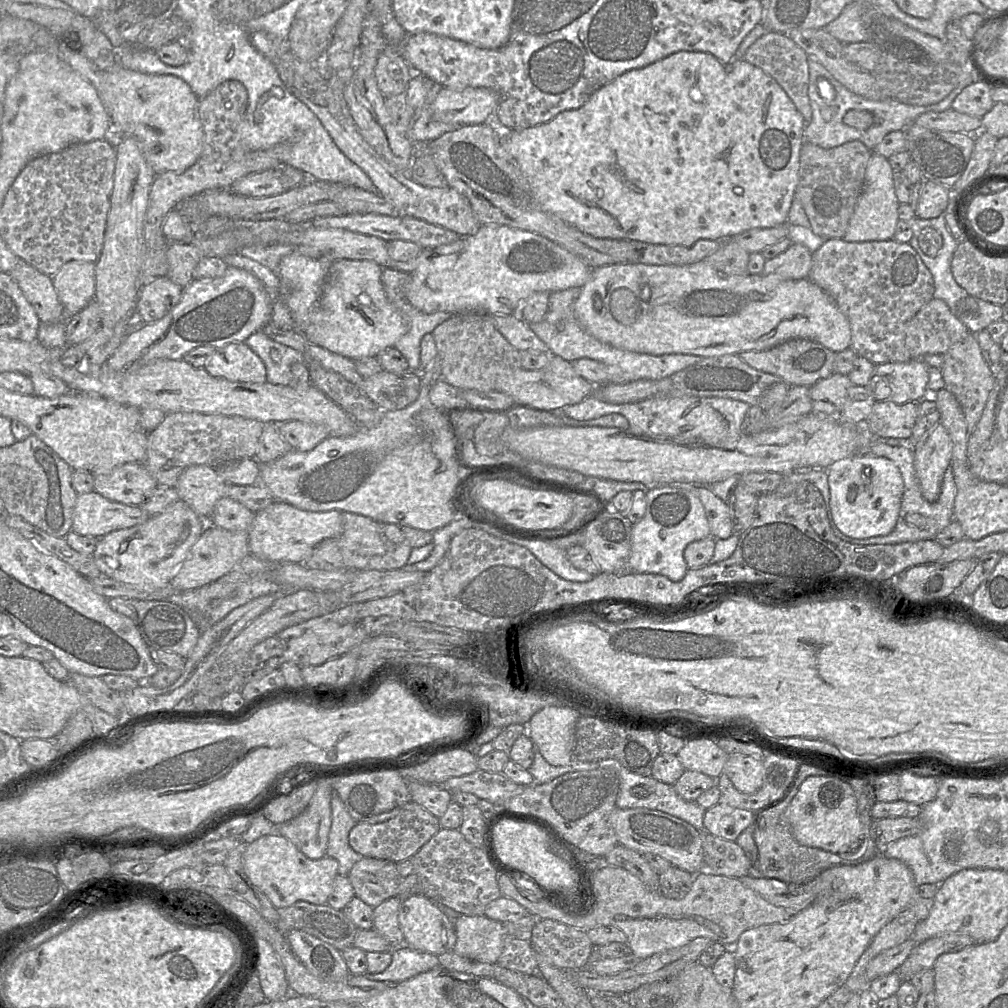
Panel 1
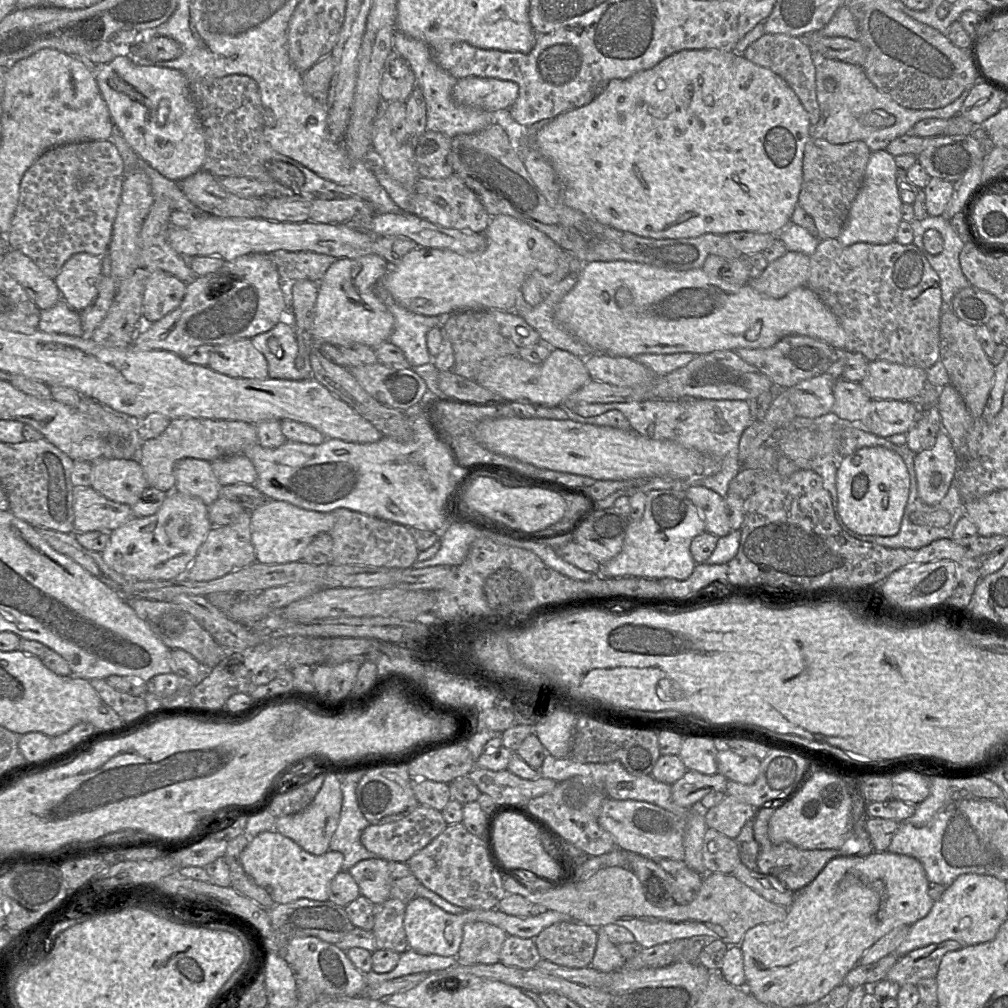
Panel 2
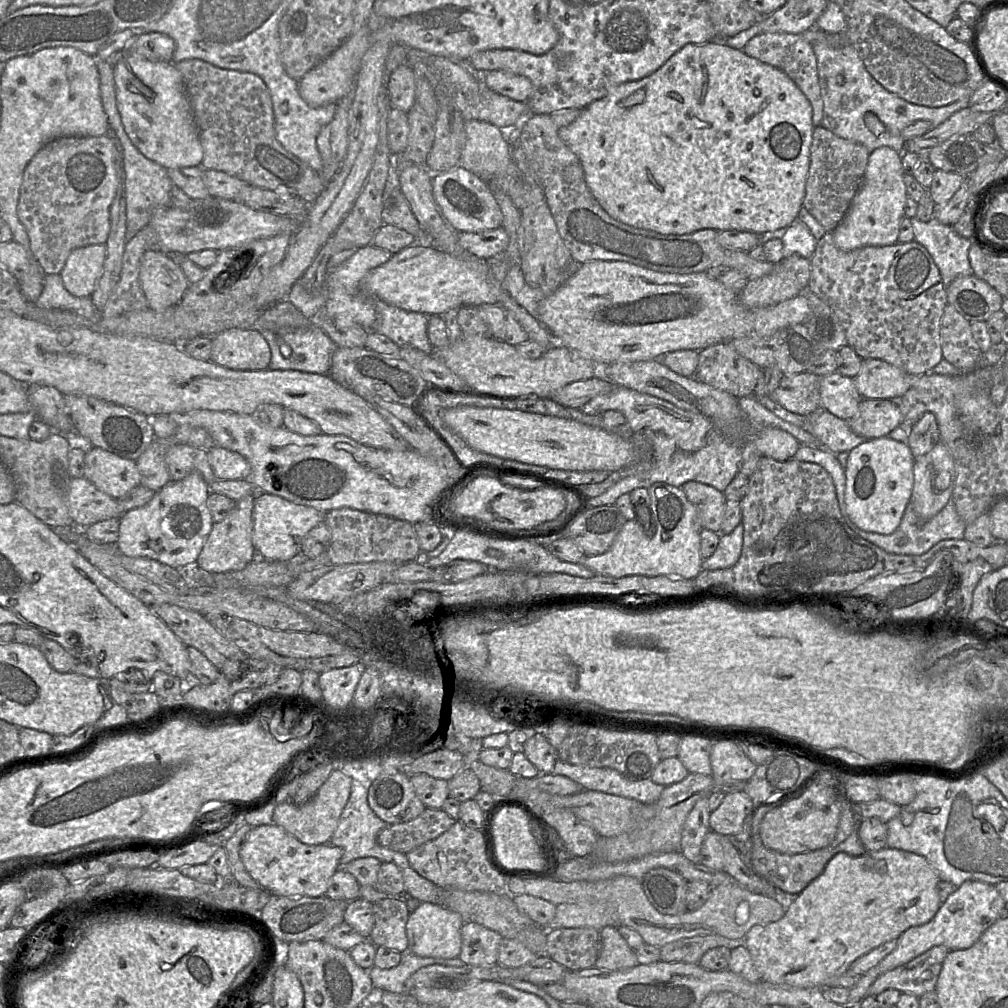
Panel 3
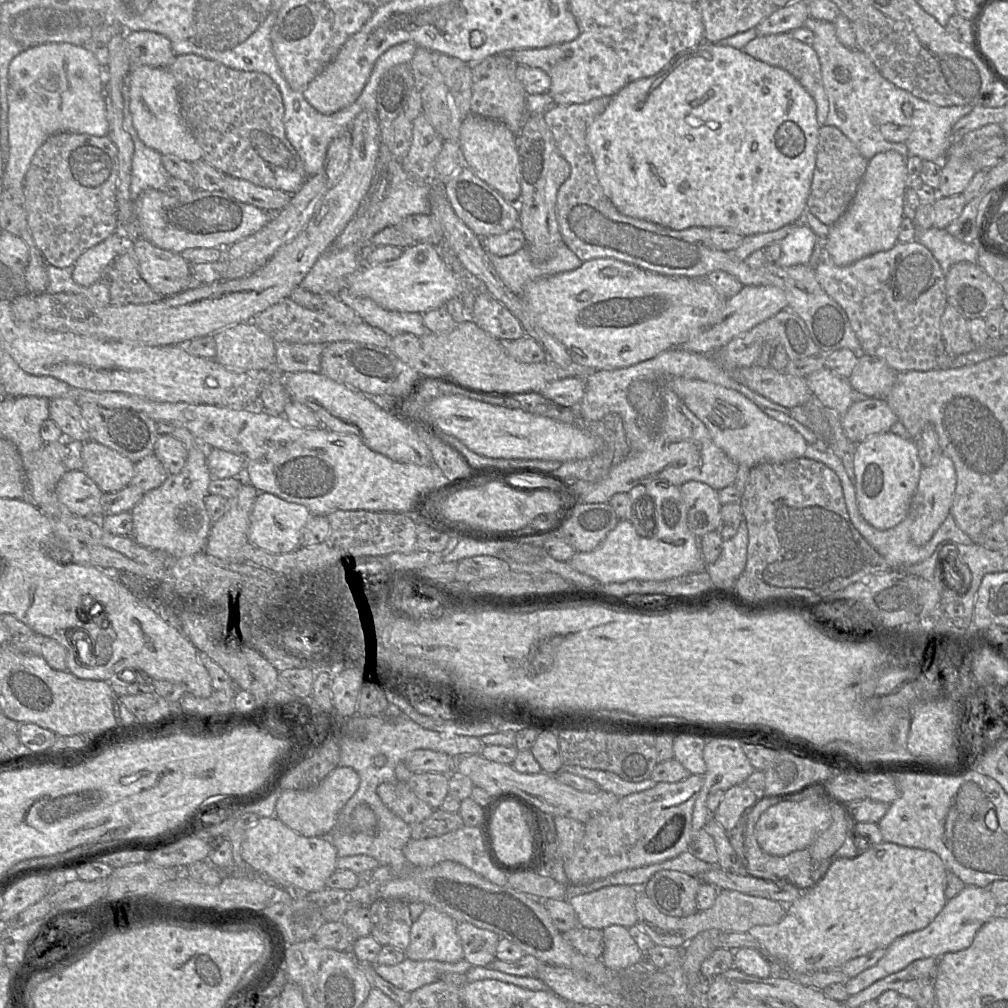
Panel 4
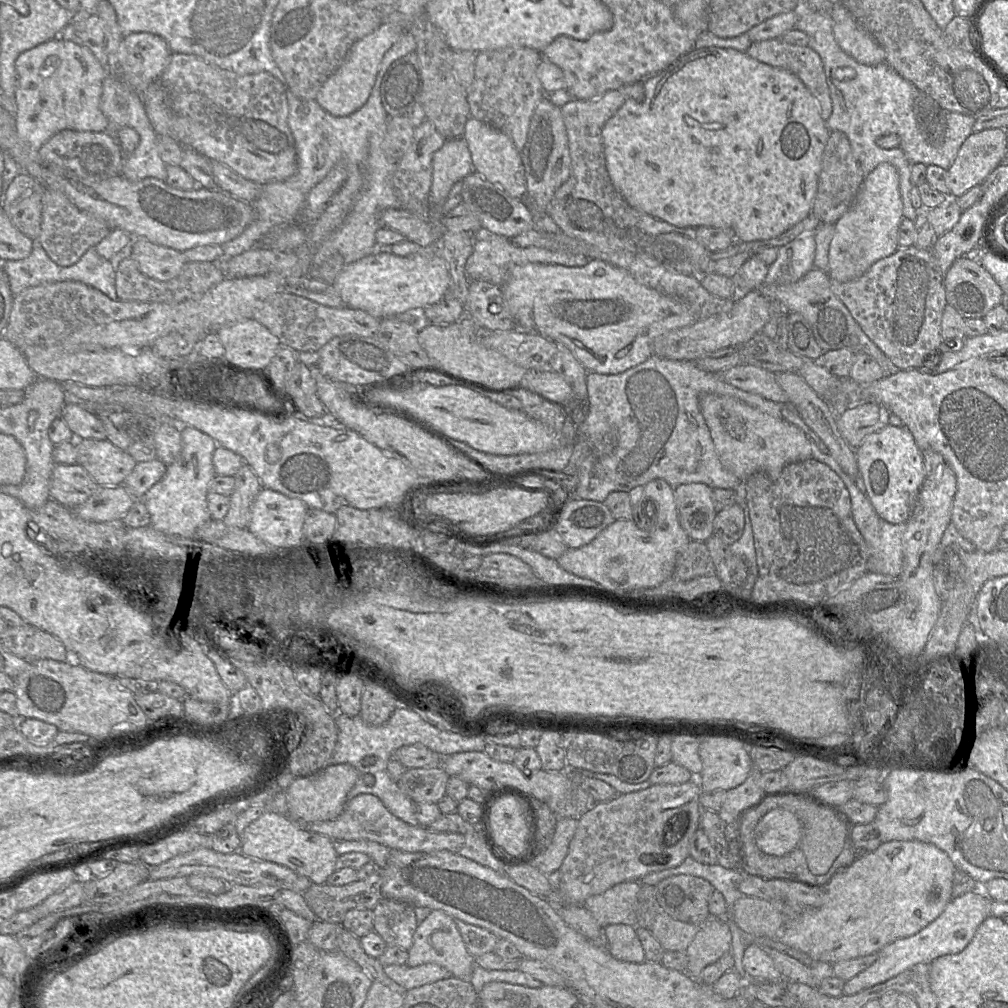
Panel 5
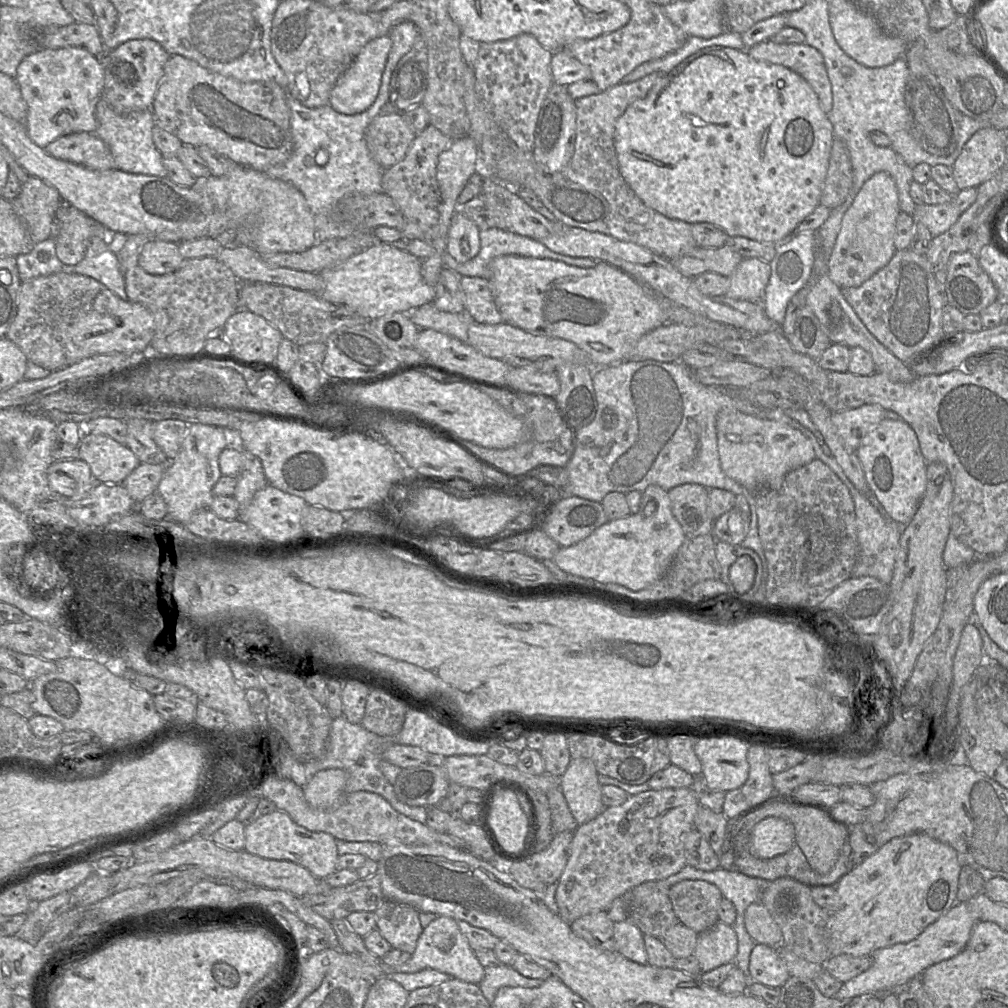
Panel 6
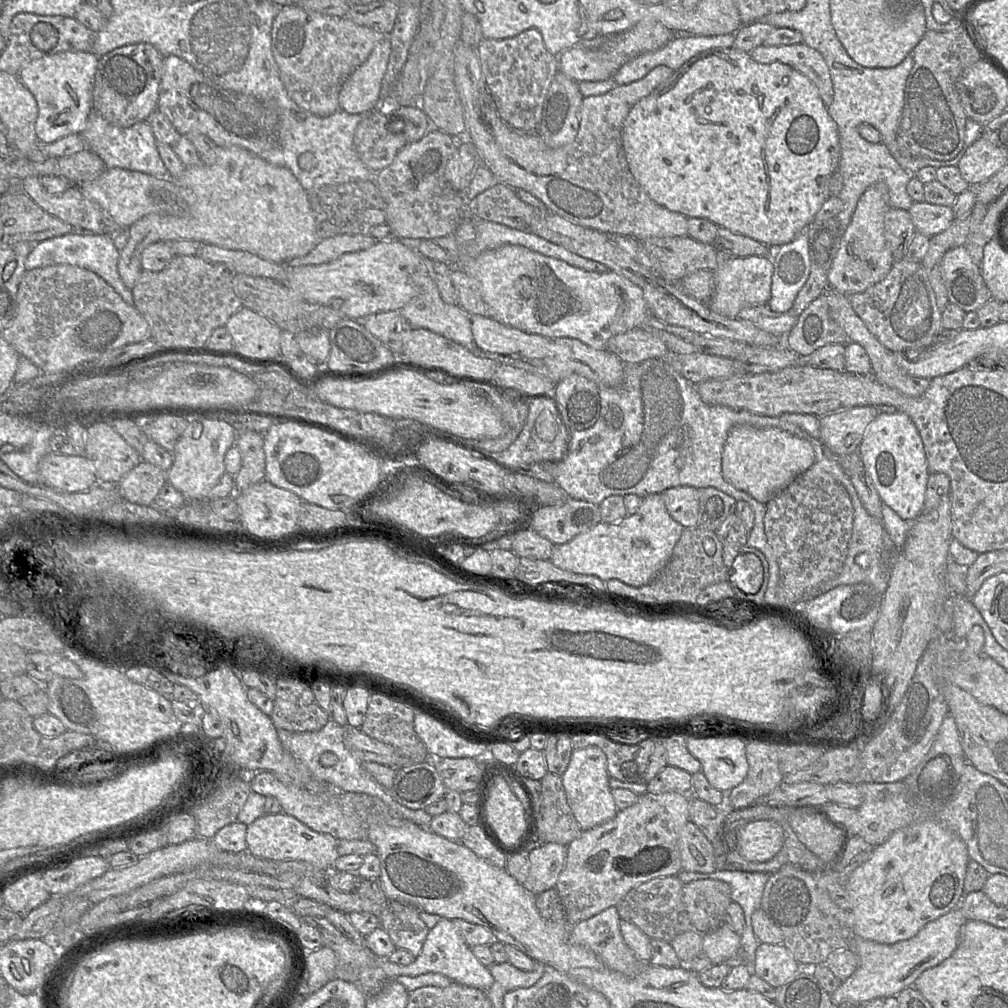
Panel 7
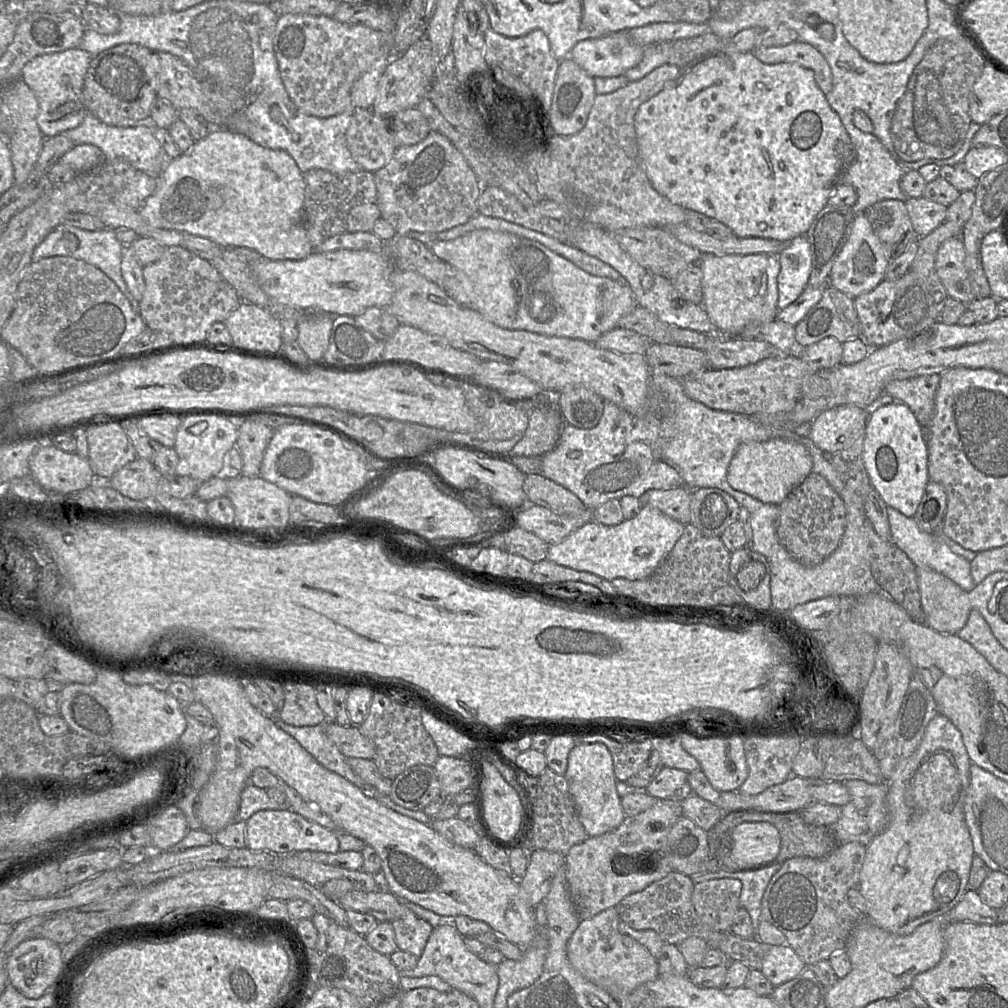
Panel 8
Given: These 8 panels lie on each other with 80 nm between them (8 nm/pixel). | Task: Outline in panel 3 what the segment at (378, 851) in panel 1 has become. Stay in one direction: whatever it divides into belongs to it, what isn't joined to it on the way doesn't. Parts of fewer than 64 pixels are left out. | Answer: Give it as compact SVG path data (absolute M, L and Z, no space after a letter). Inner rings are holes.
M426 808L418 817L408 822L388 825L377 835L380 846L404 854L436 839L450 827L456 820L442 809Z

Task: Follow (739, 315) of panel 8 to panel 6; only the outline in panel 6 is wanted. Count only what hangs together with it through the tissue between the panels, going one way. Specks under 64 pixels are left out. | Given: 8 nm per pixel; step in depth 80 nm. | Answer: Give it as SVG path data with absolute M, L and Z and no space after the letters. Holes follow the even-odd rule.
M743 258L729 276L730 286L725 296L747 301L761 301L768 284L770 264L757 258Z

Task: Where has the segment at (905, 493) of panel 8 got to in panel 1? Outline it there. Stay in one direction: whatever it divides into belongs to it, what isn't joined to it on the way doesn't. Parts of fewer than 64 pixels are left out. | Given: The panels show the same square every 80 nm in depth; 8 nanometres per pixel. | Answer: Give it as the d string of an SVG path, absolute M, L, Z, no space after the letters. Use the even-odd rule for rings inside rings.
M857 454L825 468L829 484L829 523L846 536L865 539L891 533L897 523L904 492L899 468L885 457Z

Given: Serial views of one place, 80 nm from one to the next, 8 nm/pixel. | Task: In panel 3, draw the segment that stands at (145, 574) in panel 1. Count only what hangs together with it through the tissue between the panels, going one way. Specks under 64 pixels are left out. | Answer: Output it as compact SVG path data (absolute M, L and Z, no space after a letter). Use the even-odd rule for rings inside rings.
M193 471L179 481L170 481L155 492L154 497L144 506L131 509L121 515L117 549L128 557L144 557L156 560L172 568L186 570L192 567L202 550L202 547L214 525L207 507L209 484L201 474Z

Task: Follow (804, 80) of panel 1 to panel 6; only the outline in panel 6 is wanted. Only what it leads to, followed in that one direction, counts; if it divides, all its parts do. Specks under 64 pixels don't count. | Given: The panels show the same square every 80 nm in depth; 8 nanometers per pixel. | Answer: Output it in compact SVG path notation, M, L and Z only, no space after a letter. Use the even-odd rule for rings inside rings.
M766 40L748 49L747 53L757 61L782 65L804 78L816 93L822 110L832 110L832 88L824 58L814 47L806 43L776 43Z

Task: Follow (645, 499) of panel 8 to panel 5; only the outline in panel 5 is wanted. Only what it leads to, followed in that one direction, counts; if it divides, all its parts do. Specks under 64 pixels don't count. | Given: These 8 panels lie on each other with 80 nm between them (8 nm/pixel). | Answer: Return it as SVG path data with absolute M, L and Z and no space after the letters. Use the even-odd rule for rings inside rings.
M703 483L683 484L674 488L678 520L690 540L705 542L713 534L717 514L712 489Z

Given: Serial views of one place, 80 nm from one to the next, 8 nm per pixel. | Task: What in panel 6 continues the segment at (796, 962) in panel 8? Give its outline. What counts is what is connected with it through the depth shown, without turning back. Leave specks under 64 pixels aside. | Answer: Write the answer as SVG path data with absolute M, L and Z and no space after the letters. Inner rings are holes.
M756 943L749 960L750 981L761 983L771 988L780 988L790 974L786 963L777 947Z

